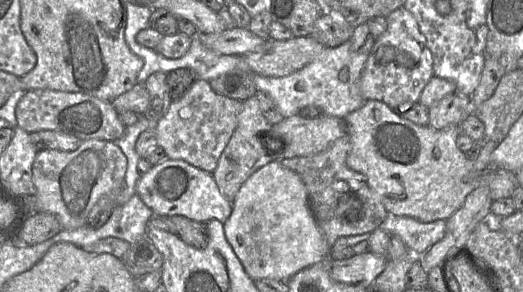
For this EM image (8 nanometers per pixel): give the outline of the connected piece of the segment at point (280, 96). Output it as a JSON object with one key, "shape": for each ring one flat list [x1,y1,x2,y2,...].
{"shape":[[350,39,336,47,325,47,323,52,310,64,301,70,285,77,266,77,254,74,253,79,259,92,268,94,277,105,284,118,298,115,306,106,314,106,322,111,323,115,344,119,349,113,359,109,366,100,360,90,360,80,369,54,354,51]]}

